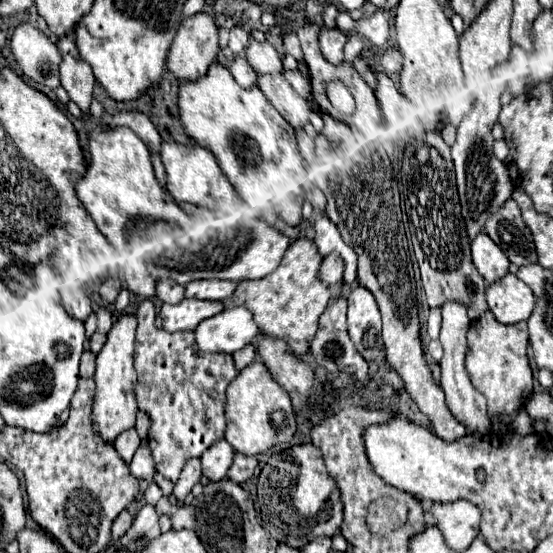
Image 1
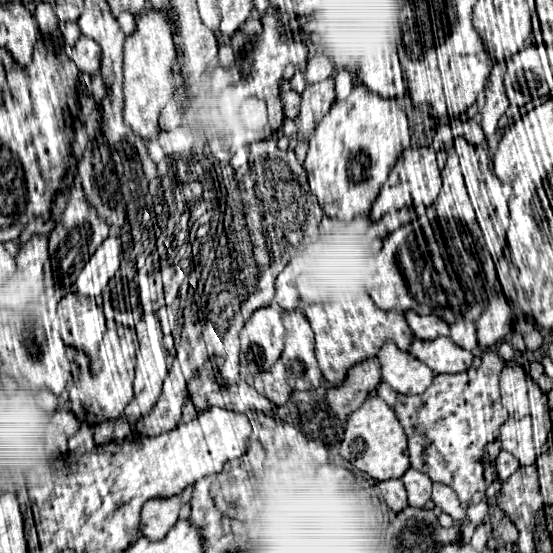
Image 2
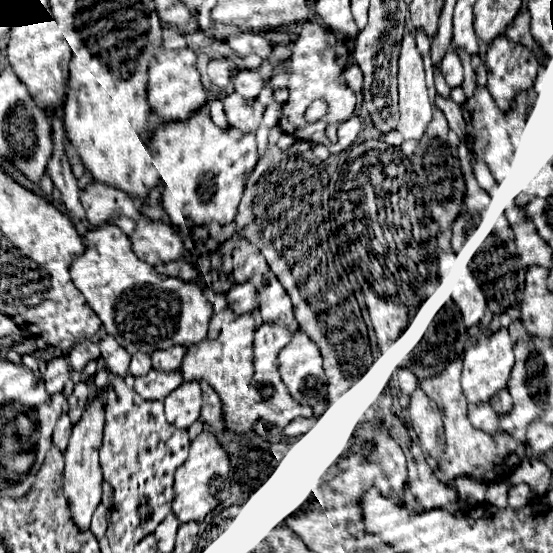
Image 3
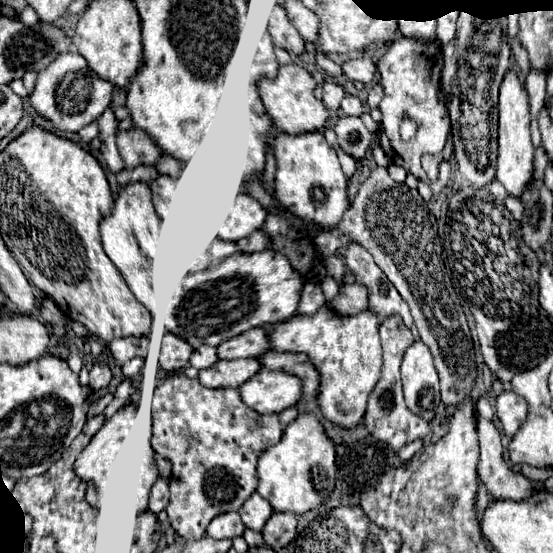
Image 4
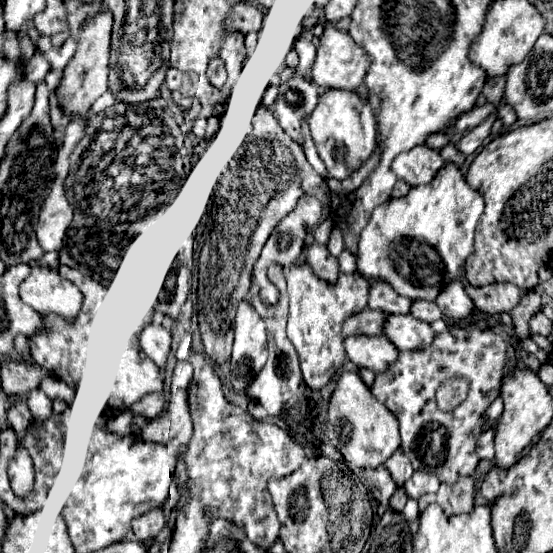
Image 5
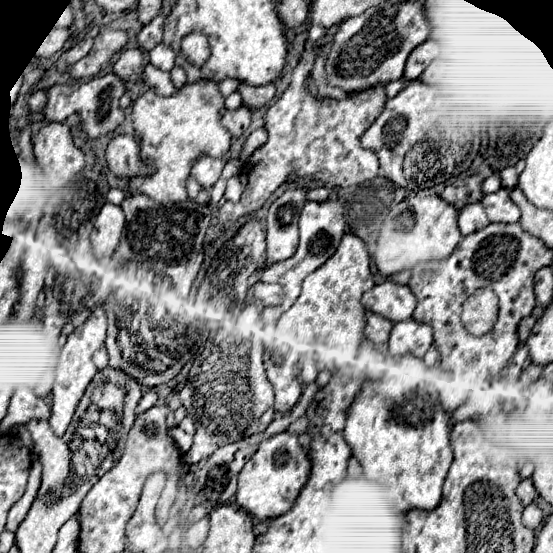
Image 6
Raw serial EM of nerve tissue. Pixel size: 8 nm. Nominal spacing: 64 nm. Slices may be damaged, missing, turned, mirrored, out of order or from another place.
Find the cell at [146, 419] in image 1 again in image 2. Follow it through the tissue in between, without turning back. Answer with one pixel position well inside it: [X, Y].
[491, 448]

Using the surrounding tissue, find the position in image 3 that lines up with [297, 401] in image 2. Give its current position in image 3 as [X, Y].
[267, 421]

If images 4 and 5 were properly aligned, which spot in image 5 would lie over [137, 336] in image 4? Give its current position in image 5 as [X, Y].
[485, 285]

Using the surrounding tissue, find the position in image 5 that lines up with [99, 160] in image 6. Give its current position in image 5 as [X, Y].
[15, 278]

